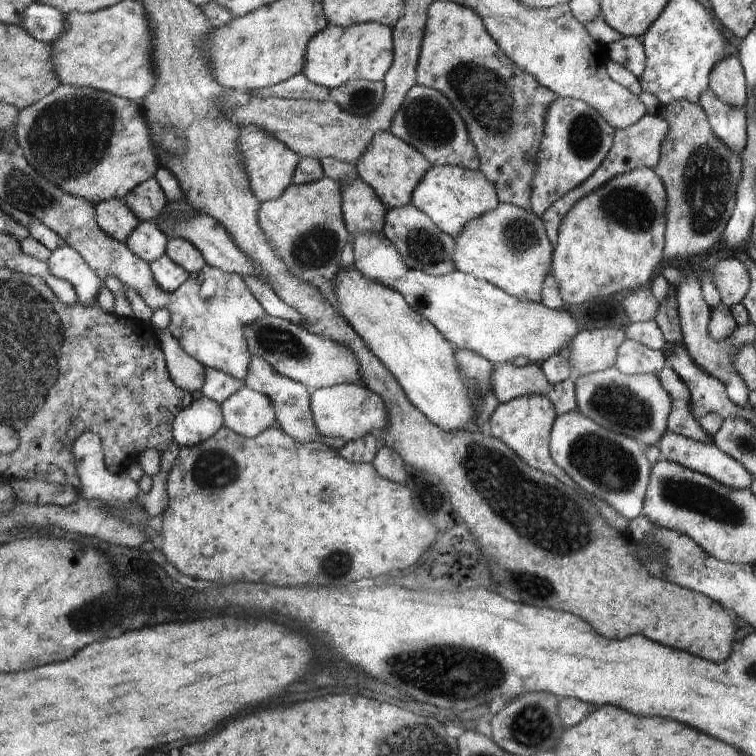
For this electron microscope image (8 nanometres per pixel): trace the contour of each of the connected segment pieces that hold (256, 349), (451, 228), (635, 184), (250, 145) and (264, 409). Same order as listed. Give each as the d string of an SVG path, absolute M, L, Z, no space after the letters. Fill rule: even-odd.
M270 315L245 328L244 340L249 345L250 356L267 360L279 373L298 381L312 392L320 387L331 387L342 383L363 385L362 368L354 352L344 344L336 344L324 336L318 336L308 329L292 324L282 318Z
M431 165L412 193L411 203L429 216L442 232L456 238L470 220L500 206L497 189L484 172L450 165Z
M634 168L630 172L618 175L613 180L604 184L598 191L592 192L588 196L582 198L582 204L578 204L578 208L574 208L574 212L570 212L570 216L566 216L566 224L562 224L562 232L558 232L557 240L553 242L553 272L554 280L558 284L558 290L560 290L560 296L564 300L566 307L570 304L582 304L586 302L586 294L588 294L588 300L596 298L596 296L610 296L614 292L620 292L620 290L636 290L636 288L647 287L648 282L652 281L654 272L658 270L660 266L660 260L662 260L662 248L664 248L664 208L666 208L666 189L665 183L654 172L652 168Z
M245 126L238 132L238 152L242 166L246 170L250 190L257 196L258 202L264 203L277 199L285 194L285 191L292 186L294 172L297 170L298 154L294 154L288 146L264 132L258 126Z
M243 384L240 390L221 402L224 427L235 433L256 438L276 426L277 409L268 396Z

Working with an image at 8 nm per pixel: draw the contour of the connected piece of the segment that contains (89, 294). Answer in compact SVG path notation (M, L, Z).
M70 245L62 246L60 250L53 252L49 263L52 272L58 278L68 280L76 286L80 302L84 306L90 306L98 300L98 294L100 294L100 288L102 288L104 282L92 270L79 250L72 248Z

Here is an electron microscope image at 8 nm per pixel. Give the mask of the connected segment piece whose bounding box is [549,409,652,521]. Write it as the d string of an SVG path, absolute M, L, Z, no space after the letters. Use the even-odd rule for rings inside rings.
M578 409L557 416L552 428L549 451L553 460L566 468L566 474L590 496L604 500L620 516L631 521L644 511L646 490L649 486L652 462L644 443L612 432L584 416Z

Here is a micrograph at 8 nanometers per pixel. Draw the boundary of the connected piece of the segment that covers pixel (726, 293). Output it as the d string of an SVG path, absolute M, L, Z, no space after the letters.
M726 255L720 264L714 266L714 286L719 292L721 302L726 307L740 304L750 290L750 272L744 262L732 255Z

